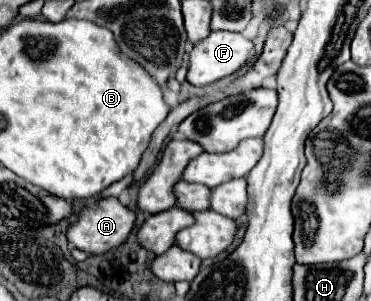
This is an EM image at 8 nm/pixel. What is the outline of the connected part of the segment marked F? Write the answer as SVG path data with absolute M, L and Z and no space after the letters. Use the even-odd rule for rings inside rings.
M212 32L190 52L188 82L208 86L236 74L254 56L254 44L236 32Z

